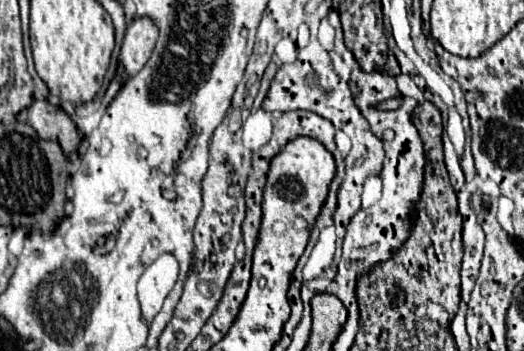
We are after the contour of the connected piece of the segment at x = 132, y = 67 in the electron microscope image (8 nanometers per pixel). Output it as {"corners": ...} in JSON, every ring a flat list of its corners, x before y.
{"corners":[[136,18,134,22,128,24,120,50,120,62,126,68,124,78,130,78,142,70,142,66,146,64,146,60,154,50,156,38,158,38,158,30,152,18]]}

